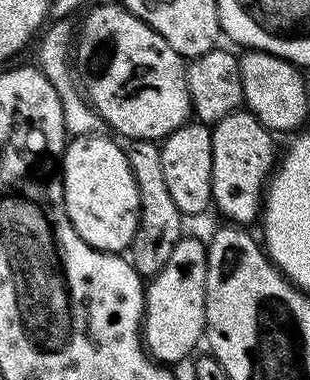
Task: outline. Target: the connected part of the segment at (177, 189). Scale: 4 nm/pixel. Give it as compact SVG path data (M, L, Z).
M189 120L179 126L174 132L167 134L159 143L162 156L162 177L166 179L166 192L180 209L181 215L200 214L207 206L213 205L212 200L212 131L202 122Z

